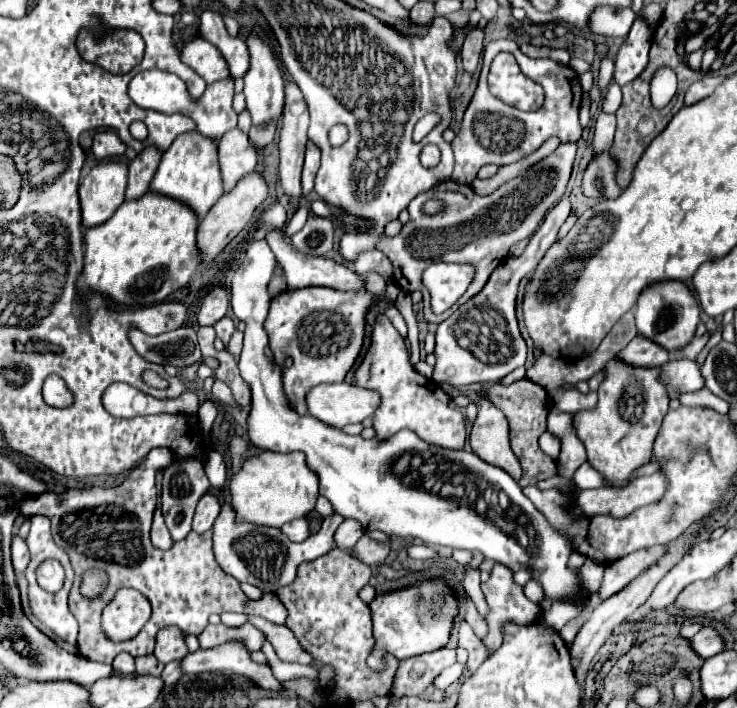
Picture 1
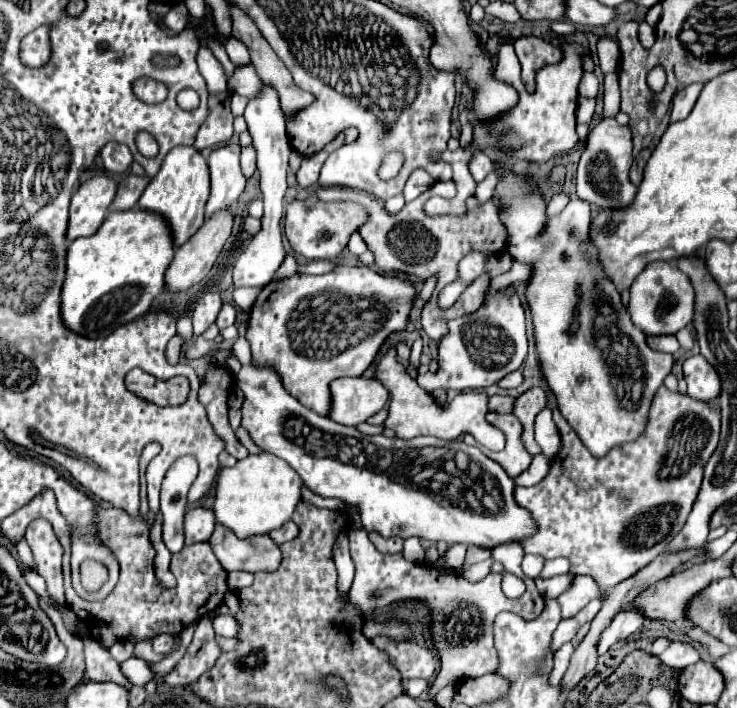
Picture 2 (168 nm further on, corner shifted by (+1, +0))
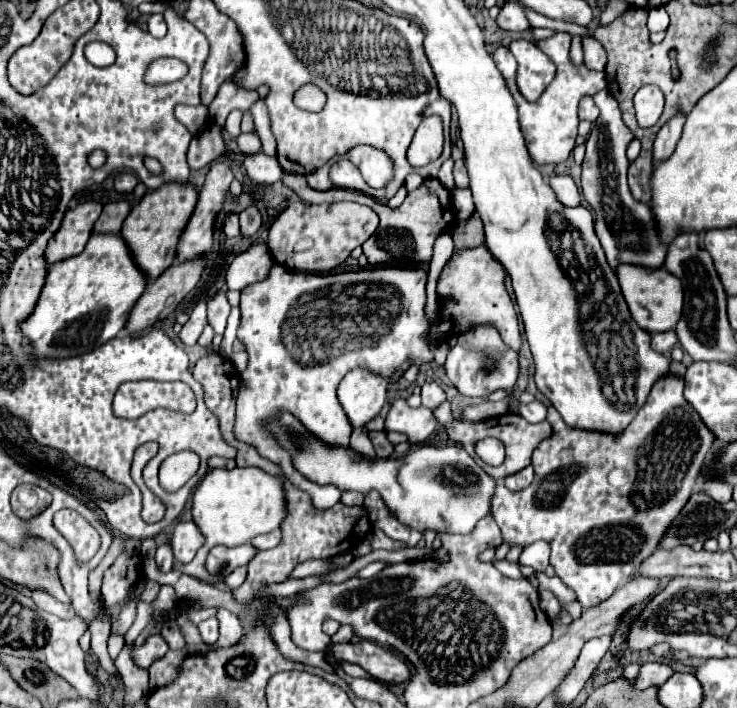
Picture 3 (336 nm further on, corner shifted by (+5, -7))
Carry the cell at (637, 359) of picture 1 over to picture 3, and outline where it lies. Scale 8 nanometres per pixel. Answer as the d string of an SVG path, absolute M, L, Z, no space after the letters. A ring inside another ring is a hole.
M669 330L667 334L653 334L651 336L651 348L655 352L661 352L661 354L667 354L673 350L673 346L677 344L677 334L673 330Z

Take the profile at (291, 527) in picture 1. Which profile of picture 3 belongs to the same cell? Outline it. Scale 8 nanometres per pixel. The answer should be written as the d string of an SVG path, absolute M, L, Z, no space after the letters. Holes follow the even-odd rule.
M273 530L271 534L265 534L265 536L255 536L251 540L251 544L257 548L257 550L269 550L269 548L275 548L277 544L281 544L281 530Z

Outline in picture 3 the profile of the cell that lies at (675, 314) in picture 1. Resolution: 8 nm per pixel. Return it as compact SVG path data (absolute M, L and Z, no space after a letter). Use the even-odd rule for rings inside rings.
M617 266L617 278L629 306L629 312L639 328L649 334L659 334L673 330L683 312L683 286L677 276L663 268L643 268L643 266Z

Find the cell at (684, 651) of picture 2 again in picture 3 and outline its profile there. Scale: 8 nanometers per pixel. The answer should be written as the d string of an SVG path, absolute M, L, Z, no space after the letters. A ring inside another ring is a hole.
M647 662L641 666L641 672L635 680L635 688L637 690L645 690L649 686L661 686L667 682L667 678L671 678L675 670L667 664L659 664L659 662Z

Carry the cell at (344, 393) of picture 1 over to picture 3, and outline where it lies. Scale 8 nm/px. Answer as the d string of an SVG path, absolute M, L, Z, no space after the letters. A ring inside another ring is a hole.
M355 368L339 382L337 398L351 428L361 428L381 412L387 400L387 380L369 370Z

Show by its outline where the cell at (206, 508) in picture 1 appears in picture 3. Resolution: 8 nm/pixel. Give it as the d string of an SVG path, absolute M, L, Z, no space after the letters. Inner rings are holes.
M179 522L171 536L171 546L177 562L191 562L195 552L205 544L203 534L199 532L195 522Z

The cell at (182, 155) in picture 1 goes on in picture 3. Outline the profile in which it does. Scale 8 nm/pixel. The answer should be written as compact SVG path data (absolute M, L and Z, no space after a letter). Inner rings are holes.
M167 182L167 184L147 192L141 198L141 202L125 218L123 228L121 228L121 236L127 240L131 252L135 252L135 262L139 262L139 266L143 266L143 270L145 268L149 270L147 272L149 280L153 280L167 266L173 264L175 254L177 254L179 236L183 234L183 230L195 210L197 198L199 198L199 190L193 184Z

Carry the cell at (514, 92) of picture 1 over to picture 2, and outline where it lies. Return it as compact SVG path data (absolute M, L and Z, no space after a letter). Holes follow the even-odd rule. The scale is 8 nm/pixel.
M523 35L513 45L523 67L523 83L527 91L535 91L535 73L545 65L559 63L561 51L557 45L533 35Z

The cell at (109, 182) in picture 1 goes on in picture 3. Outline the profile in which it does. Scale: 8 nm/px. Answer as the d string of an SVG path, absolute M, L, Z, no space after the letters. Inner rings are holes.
M87 200L83 204L77 204L73 210L67 210L61 222L61 228L49 240L47 250L45 250L45 258L49 264L75 256L85 248L93 232L93 224L97 222L101 214L101 208L103 206L99 202Z

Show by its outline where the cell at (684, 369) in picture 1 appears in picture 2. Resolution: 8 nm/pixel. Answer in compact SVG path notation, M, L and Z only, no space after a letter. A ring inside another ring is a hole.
M693 355L685 359L683 373L689 385L689 395L697 401L713 401L719 397L721 385L719 385L719 373L715 373L715 367L703 359L703 355Z

